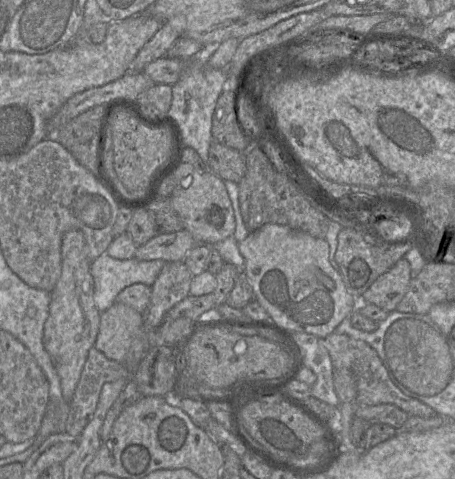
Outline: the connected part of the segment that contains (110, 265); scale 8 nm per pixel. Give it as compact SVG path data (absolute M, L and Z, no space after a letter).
M107 253L91 262L90 273L94 280L94 302L100 313L115 302L126 287L141 283L151 287L166 264L164 260L119 260Z

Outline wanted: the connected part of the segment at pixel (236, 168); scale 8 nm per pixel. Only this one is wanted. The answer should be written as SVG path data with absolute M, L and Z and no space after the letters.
M212 142L208 153L210 171L222 180L237 184L246 173L245 154L218 142Z

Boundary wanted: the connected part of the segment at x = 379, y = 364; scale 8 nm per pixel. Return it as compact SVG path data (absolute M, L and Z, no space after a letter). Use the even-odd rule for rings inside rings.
M335 332L324 338L319 338L319 342L328 350L334 368L347 368L353 372L357 386L356 403L358 405L393 404L409 416L423 418L429 418L436 414L431 407L416 398L407 396L392 382L377 351L367 342Z

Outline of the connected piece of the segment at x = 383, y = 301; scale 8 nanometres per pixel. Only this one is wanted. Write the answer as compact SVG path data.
M403 257L387 272L379 276L361 296L362 300L375 304L387 312L396 310L406 294L411 280L409 262Z

